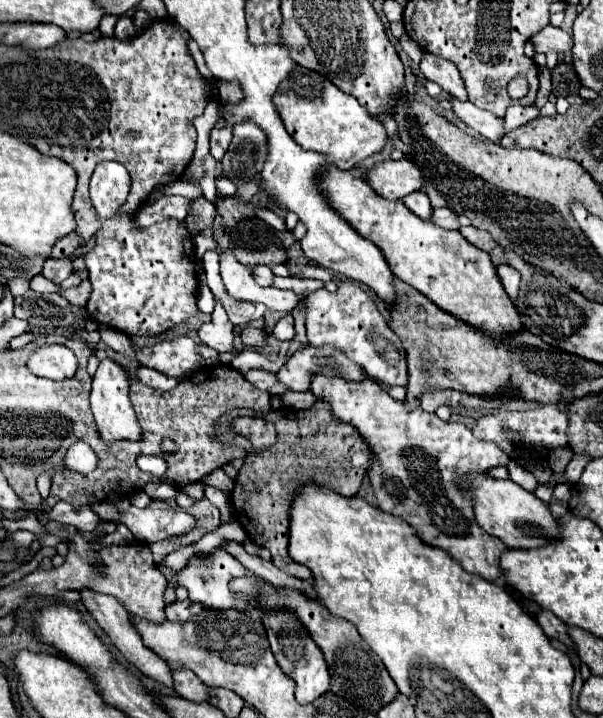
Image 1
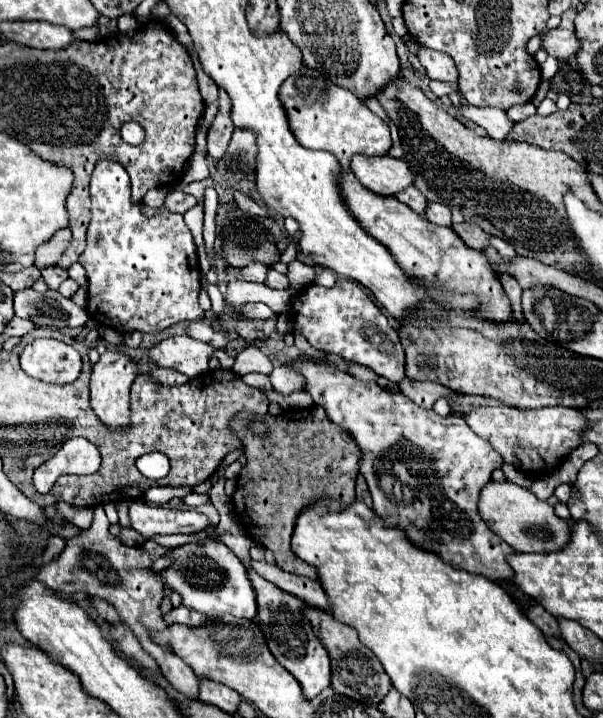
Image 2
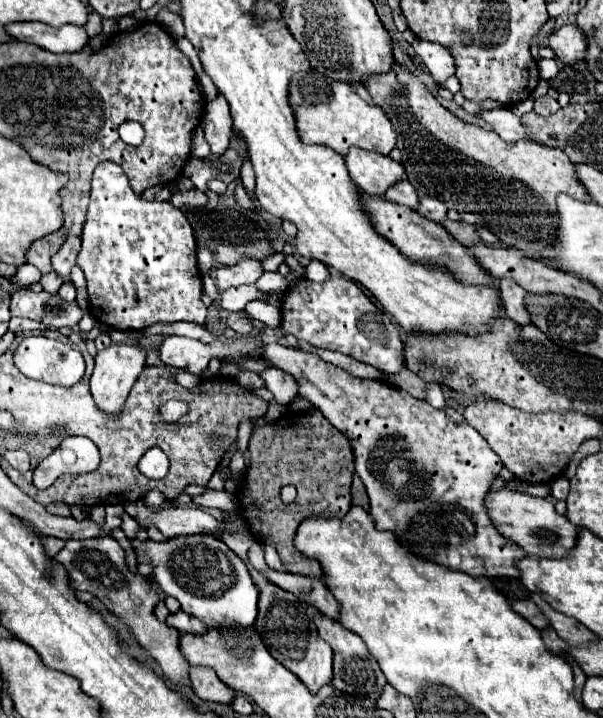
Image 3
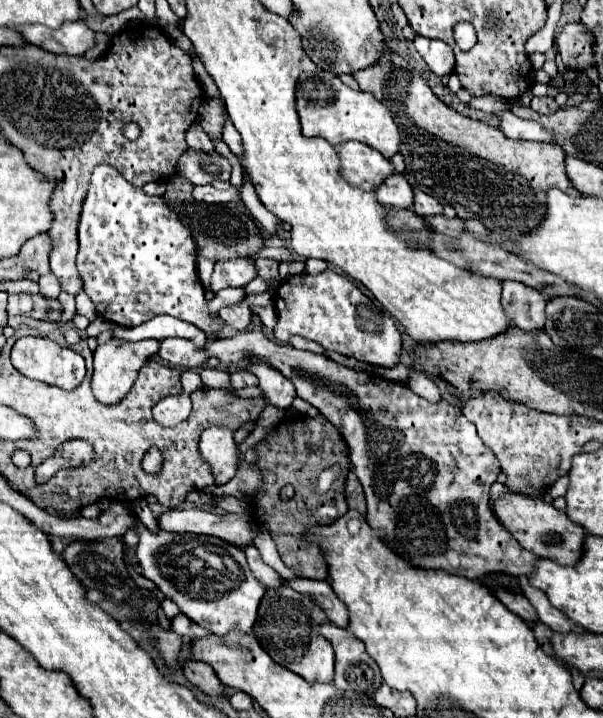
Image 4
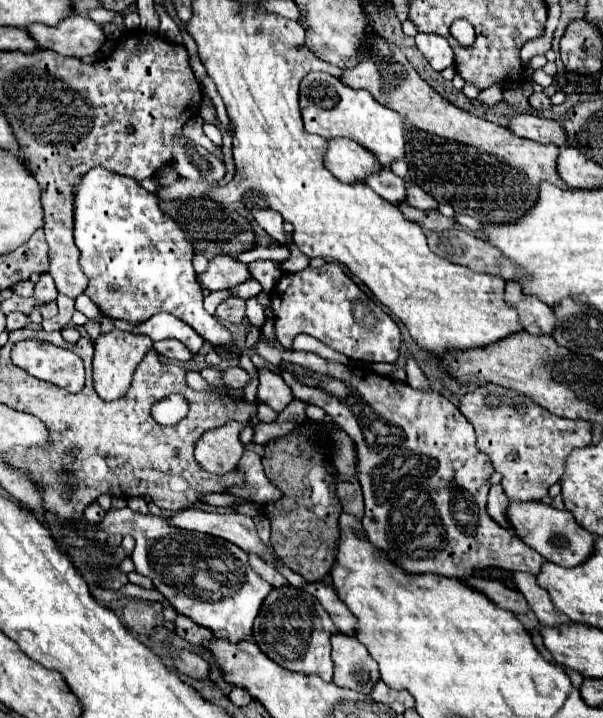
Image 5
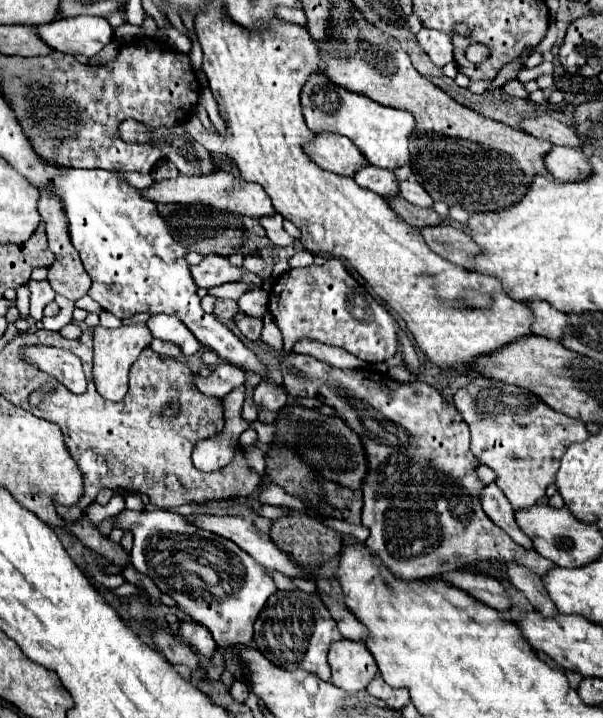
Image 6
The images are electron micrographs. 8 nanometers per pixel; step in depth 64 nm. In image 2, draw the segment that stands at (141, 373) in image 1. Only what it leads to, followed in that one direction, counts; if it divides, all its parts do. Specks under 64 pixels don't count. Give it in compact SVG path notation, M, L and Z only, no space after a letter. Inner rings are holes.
M168 368L152 370L152 378L158 380L158 384L164 384L164 386L180 386L180 384L190 382L190 378L184 376L182 372L174 372L174 370L168 370Z

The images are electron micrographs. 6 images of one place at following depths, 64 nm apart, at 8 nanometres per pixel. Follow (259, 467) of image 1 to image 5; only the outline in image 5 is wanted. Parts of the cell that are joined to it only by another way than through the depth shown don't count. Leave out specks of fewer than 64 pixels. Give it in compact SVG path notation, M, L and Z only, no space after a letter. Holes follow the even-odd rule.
M302 428L284 438L272 440L266 444L262 458L268 480L284 494L276 504L266 504L266 516L272 526L270 544L284 566L304 576L308 582L320 582L322 576L330 572L340 538L338 516L342 514L342 506L334 494L334 476L314 442L316 434L316 428Z

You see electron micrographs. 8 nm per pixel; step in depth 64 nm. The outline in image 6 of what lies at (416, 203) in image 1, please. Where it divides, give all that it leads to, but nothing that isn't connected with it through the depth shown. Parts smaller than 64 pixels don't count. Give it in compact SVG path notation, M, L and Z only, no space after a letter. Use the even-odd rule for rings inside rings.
M364 164L364 168L360 168L354 176L358 186L364 186L372 192L378 192L380 196L392 196L398 194L398 180L390 170L382 170L376 168L372 164Z

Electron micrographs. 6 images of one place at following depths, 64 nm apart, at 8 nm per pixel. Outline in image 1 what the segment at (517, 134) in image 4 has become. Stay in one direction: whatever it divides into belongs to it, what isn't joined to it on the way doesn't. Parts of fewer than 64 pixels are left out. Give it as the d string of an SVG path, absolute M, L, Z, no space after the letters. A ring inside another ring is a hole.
M450 100L454 114L472 126L476 132L480 132L486 140L498 142L504 134L504 118L502 116L492 116L492 112L484 112L476 108L472 102L460 102L460 100Z

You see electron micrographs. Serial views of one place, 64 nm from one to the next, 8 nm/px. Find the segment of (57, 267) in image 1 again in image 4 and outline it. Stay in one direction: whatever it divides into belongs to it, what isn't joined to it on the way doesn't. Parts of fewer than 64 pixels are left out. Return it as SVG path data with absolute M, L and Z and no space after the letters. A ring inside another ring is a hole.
M54 274L40 276L38 286L40 286L40 294L42 294L42 296L48 296L48 298L58 298L58 294L60 294L60 282L58 282L58 278L56 278Z

